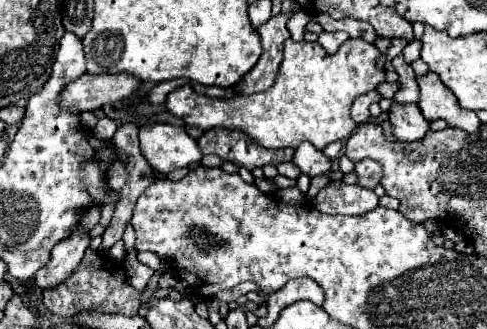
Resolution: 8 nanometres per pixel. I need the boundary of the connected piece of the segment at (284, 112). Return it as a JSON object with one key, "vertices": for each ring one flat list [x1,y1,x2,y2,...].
{"vertices":[[289,38,289,42,285,42,279,76,269,90,253,96,243,94,217,100,197,94,187,84,173,90,165,106,189,126,199,126,201,130,215,126,241,130,263,148,297,148,309,140,317,150,323,150,327,144,345,140,355,132,357,122,351,118,353,100,385,82,385,70,377,68,379,56,381,52,361,38,349,38,335,54,327,54,317,42,293,42]]}

